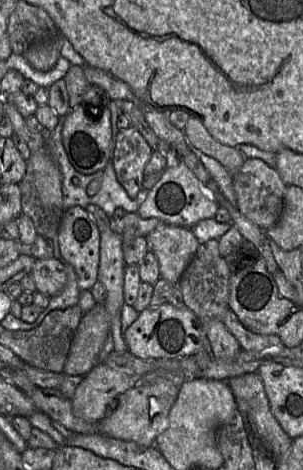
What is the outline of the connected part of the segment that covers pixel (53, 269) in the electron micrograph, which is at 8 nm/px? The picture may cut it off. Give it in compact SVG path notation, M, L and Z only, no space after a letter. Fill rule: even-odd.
M54 257L35 260L29 276L34 281L35 291L50 298L61 293L67 283L66 270Z

